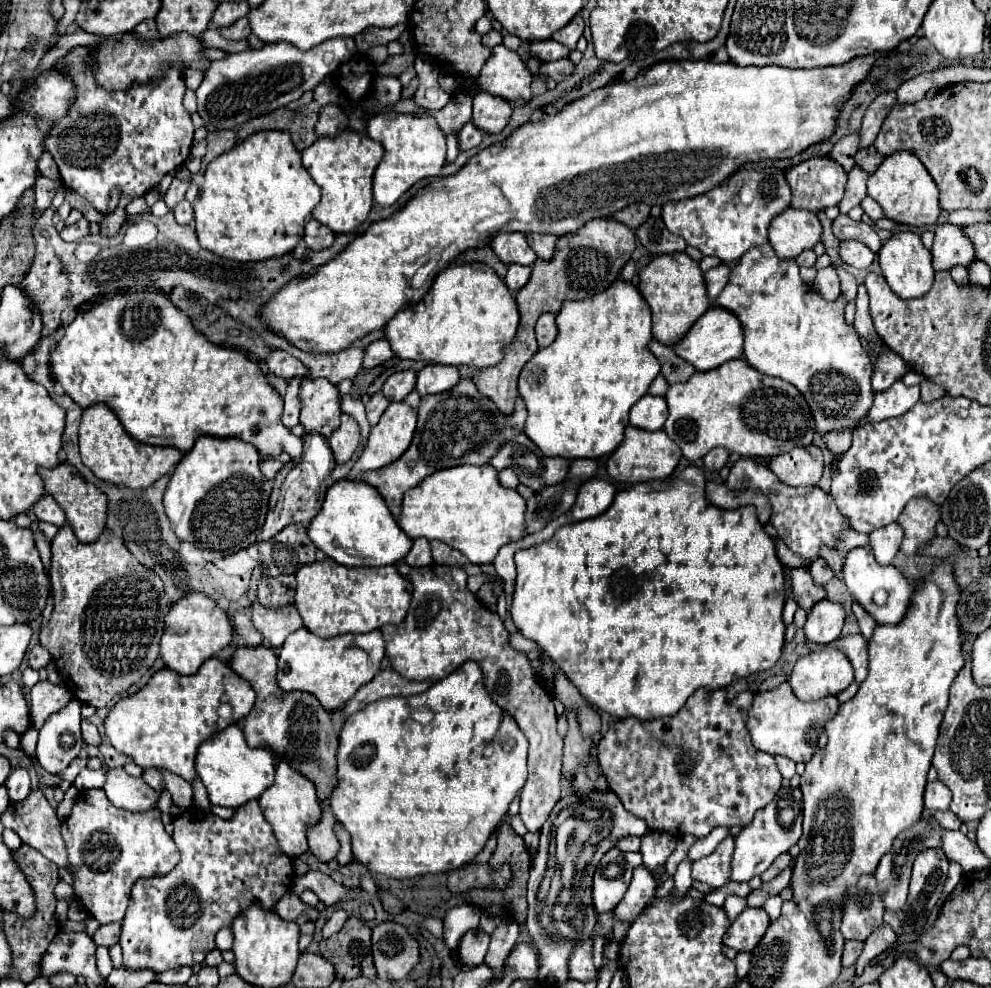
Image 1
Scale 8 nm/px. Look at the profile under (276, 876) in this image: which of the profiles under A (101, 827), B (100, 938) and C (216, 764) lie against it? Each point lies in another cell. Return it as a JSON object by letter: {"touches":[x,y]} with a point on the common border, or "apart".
{"A":{"touches":[152,876]},"B":{"touches":[120,932]},"C":{"touches":[246,802]}}

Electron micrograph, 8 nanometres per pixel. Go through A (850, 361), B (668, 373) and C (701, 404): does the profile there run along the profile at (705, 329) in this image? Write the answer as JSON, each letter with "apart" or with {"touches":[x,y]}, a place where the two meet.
{"A":{"touches":[740,323]},"B":{"touches":[683,358]},"C":{"touches":[720,364]}}

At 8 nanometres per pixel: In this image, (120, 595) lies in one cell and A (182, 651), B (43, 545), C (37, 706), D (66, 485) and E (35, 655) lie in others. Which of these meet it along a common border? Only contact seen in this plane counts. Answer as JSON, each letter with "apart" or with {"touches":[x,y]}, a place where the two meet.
{"A":{"touches":[162,630]},"B":{"touches":[50,558]},"C":{"touches":[68,689]},"D":{"touches":[78,538]},"E":{"touches":[46,649]}}

